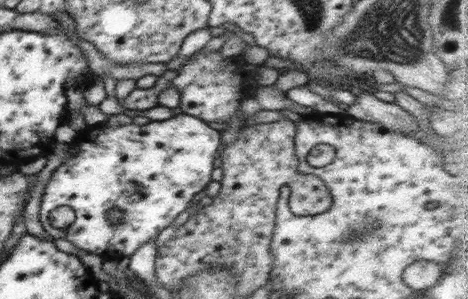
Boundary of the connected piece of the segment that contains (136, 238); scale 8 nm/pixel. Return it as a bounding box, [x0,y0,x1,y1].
[40,114,221,258]

